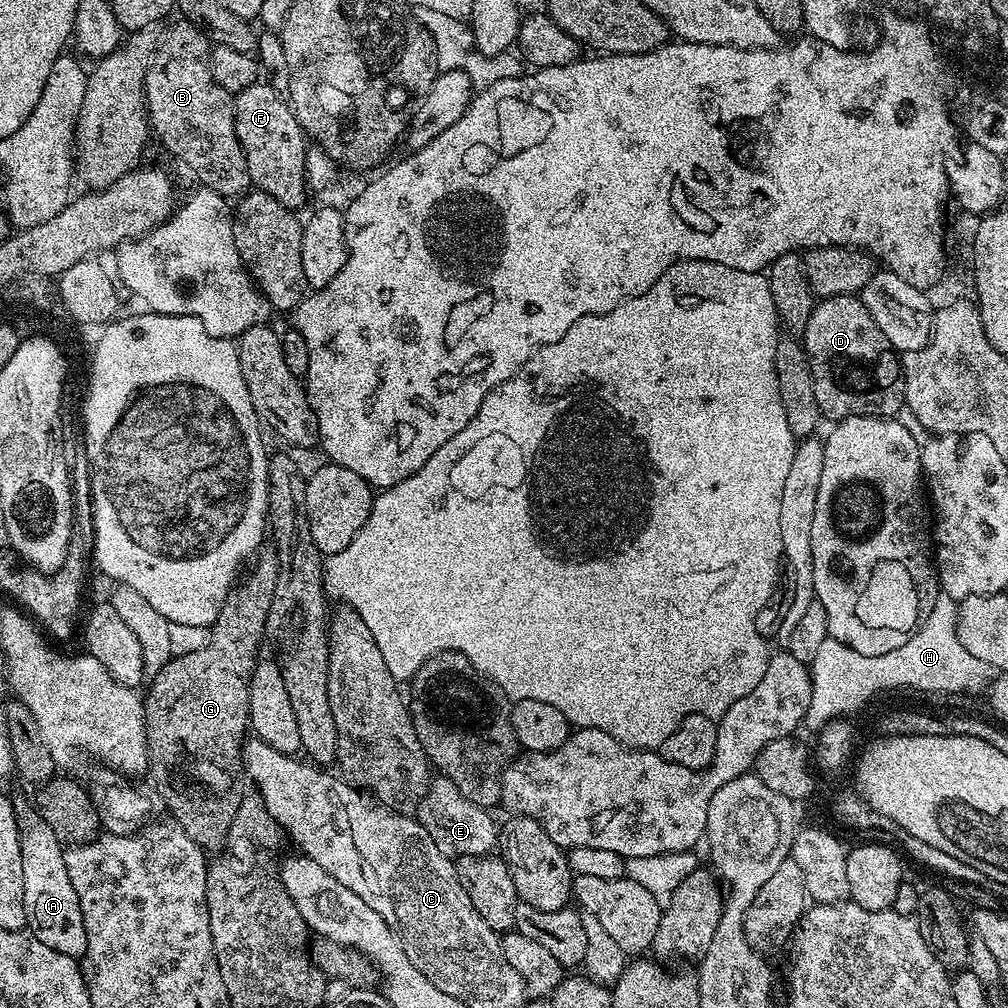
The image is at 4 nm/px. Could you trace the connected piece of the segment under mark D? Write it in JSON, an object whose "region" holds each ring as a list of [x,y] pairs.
{"region":[[[859,295],[823,297],[823,299],[813,307],[812,313],[810,314],[810,322],[806,322],[802,333],[802,343],[804,353],[806,353],[808,361],[810,362],[812,381],[814,382],[814,398],[818,398],[821,417],[828,419],[829,416],[832,422],[845,420],[848,416],[887,416],[892,418],[897,415],[896,411],[902,408],[904,404],[904,373],[902,371],[901,357],[886,338],[886,334],[882,334],[882,330],[878,330],[878,322],[874,322],[874,318],[870,318],[870,310],[866,310],[866,306],[861,302]]]}

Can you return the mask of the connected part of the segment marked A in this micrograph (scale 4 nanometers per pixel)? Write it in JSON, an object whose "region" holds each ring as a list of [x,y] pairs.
{"region":[[[14,796],[12,808],[15,810],[19,826],[19,845],[22,855],[23,912],[26,914],[25,927],[38,942],[45,943],[52,950],[68,957],[81,959],[86,950],[86,928],[82,922],[82,908],[78,894],[71,885],[67,873],[65,847],[47,825],[46,820],[24,796]]]}

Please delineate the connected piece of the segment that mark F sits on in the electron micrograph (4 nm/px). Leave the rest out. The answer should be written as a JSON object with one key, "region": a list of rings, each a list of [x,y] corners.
{"region":[[[257,82],[235,93],[234,111],[236,133],[240,145],[244,147],[253,185],[259,191],[270,194],[270,198],[278,198],[282,206],[300,210],[310,193],[304,166],[306,133],[297,122],[289,101],[281,93],[275,92],[271,83]]]}

